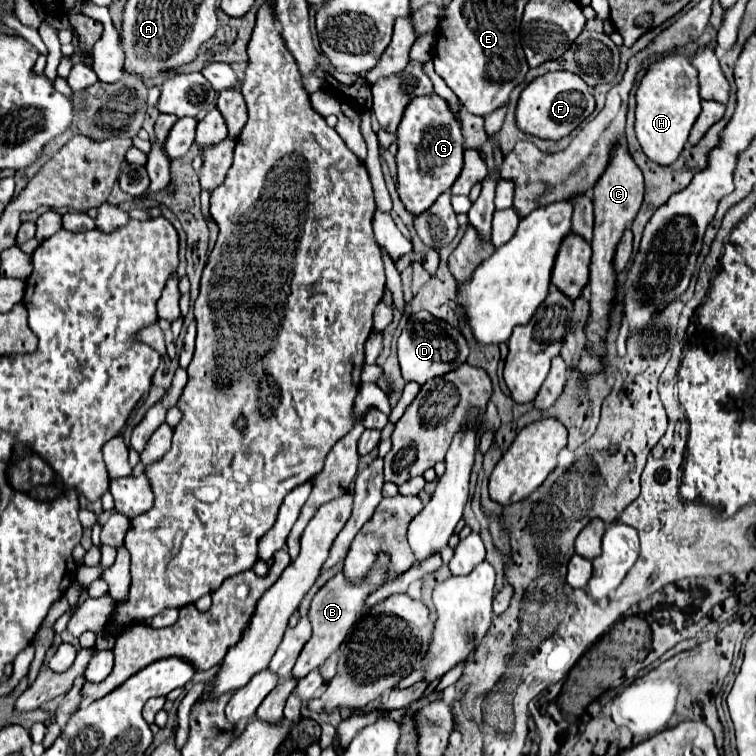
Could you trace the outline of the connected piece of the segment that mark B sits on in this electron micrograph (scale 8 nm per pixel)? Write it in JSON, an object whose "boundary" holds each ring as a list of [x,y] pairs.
{"boundary":[[[380,552],[380,556],[376,556],[372,568],[368,570],[368,574],[360,580],[360,584],[352,584],[344,572],[338,572],[334,578],[330,578],[320,592],[316,592],[310,610],[308,610],[308,620],[312,624],[312,636],[308,640],[308,644],[302,648],[298,662],[292,670],[294,678],[304,678],[310,670],[318,668],[330,654],[334,654],[340,644],[344,642],[346,634],[350,632],[352,624],[356,622],[356,618],[362,614],[362,610],[366,608],[366,598],[376,592],[380,586],[384,586],[384,582],[388,580],[388,566],[390,566],[390,556],[386,552]]]}

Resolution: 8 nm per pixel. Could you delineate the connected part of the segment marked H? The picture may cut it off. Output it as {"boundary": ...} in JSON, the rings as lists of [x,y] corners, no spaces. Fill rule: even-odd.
{"boundary":[[[664,56],[658,62],[648,66],[648,72],[640,80],[636,92],[636,138],[644,150],[644,154],[656,164],[672,164],[678,160],[684,144],[688,142],[688,134],[692,124],[700,114],[700,96],[698,96],[698,80],[696,68],[690,64],[686,56]]]}

